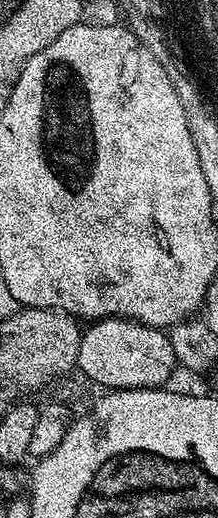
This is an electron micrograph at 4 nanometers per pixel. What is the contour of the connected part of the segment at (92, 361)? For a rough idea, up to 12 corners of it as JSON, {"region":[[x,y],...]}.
{"region":[[108,316],[77,367],[107,390],[158,388],[177,371],[162,328]]}

